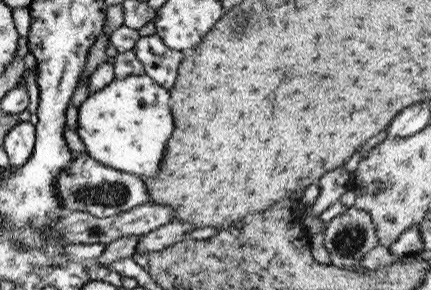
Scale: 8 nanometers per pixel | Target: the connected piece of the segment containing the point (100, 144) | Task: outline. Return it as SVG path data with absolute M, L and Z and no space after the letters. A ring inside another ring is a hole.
M132 75L124 79L112 80L102 91L89 95L78 107L78 127L76 132L86 147L87 154L112 169L132 173L141 180L156 177L162 165L166 143L174 131L174 118L170 110L169 91L157 85L148 75Z

